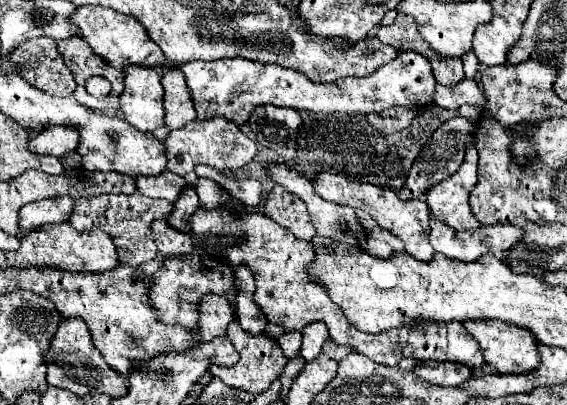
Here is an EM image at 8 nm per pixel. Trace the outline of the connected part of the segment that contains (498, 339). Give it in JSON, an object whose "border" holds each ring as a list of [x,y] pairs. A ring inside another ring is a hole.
{"border":[[[467,320],[465,330],[479,342],[485,362],[493,366],[499,374],[531,372],[535,370],[535,366],[539,366],[537,340],[535,336],[531,336],[531,332],[523,328],[515,328],[513,324],[503,324],[499,320]]]}

